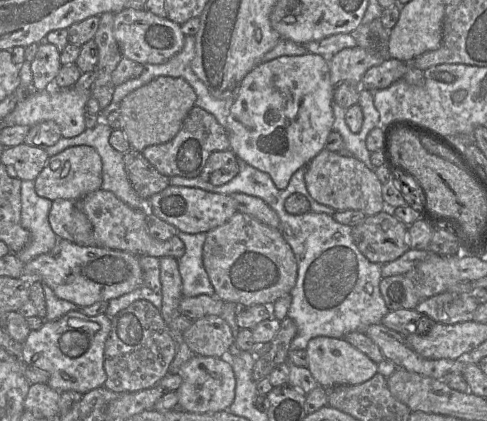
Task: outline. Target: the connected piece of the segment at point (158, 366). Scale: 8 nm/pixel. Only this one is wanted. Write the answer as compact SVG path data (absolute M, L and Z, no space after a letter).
M137 300L111 317L111 331L105 344L105 387L118 393L132 393L154 387L169 374L176 354L176 342L160 310L147 300Z

